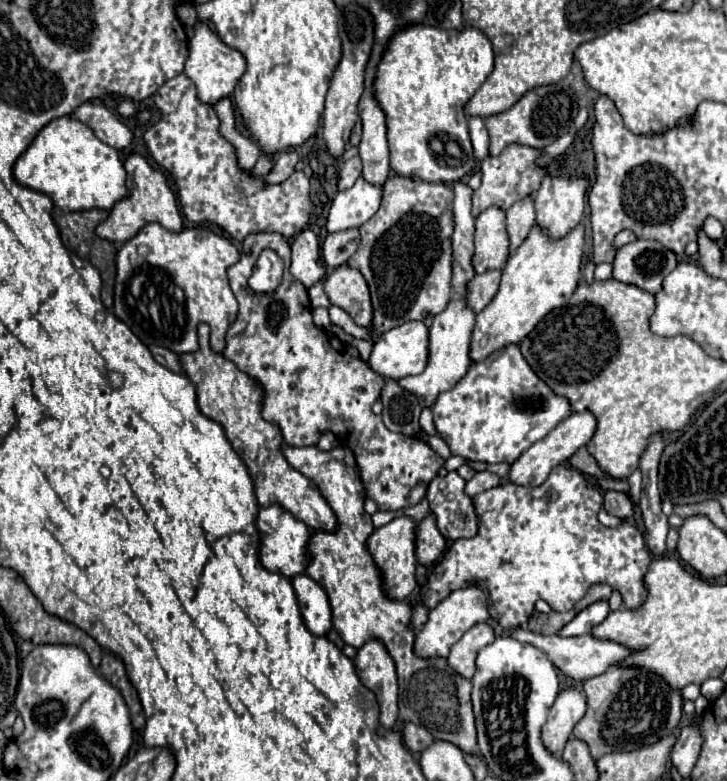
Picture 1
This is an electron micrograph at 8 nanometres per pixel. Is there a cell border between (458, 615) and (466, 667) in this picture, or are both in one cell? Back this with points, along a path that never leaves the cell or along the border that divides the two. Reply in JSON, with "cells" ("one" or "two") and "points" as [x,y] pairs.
{"cells":"two","points":[[447,659],[452,645],[455,645],[456,641],[459,641],[460,637],[463,637],[463,634],[472,628],[472,625],[487,621]]}

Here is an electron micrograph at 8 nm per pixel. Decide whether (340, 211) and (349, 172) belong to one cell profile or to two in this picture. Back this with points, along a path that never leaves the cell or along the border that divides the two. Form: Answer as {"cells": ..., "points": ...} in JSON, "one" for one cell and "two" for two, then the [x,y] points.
{"cells":"two","points":[[339,191],[348,190],[349,188],[352,188],[355,185],[355,182],[360,177],[362,177]]}

